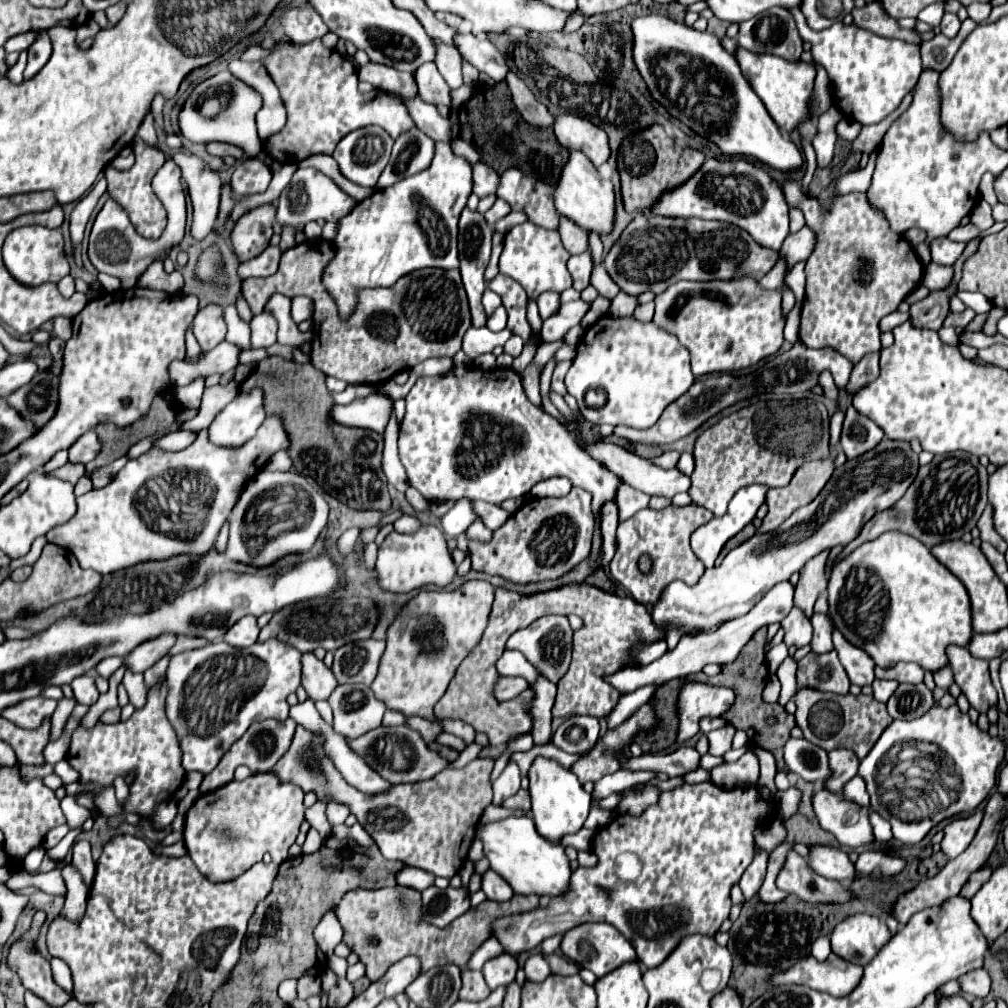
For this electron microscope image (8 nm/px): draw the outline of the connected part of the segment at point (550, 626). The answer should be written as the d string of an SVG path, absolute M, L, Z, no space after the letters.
M542 616L540 620L536 620L534 624L530 624L528 628L514 632L508 642L506 648L510 650L518 650L526 656L526 660L550 682L558 684L558 680L566 674L566 670L570 668L570 660L572 660L572 628L566 616Z

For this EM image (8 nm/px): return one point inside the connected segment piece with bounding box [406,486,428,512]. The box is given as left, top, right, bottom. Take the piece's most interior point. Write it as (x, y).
(418, 503)

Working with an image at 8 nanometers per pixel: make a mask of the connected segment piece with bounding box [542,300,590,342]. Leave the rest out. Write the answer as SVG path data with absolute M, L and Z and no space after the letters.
M582 300L576 302L568 302L564 306L560 306L558 312L554 312L550 318L544 320L542 324L542 340L544 342L554 342L554 340L562 340L564 334L574 328L582 316L588 312L588 304Z

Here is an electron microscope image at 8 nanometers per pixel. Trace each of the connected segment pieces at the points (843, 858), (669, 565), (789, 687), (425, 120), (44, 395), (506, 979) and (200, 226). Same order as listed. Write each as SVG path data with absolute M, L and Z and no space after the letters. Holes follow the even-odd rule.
M812 846L810 848L810 866L822 874L824 878L838 880L838 882L852 882L856 878L854 862L848 858L848 854L834 846Z
M670 504L664 510L646 508L638 512L638 516L632 516L630 520L618 524L618 550L610 562L612 578L618 580L634 596L634 600L642 604L654 604L654 600L658 600L658 596L662 594L662 588L666 588L666 584L670 584L672 580L696 584L704 572L704 564L692 552L690 536L696 528L710 520L712 514L696 504L690 506ZM644 554L652 558L652 570L648 574L640 572L638 568L638 560Z
M788 656L788 658L780 664L776 676L782 678L782 692L780 692L778 704L780 704L780 706L786 706L786 704L790 702L790 698L794 696L794 692L796 692L796 660Z
M420 98L414 100L414 104L406 104L408 112L412 114L412 120L416 126L434 142L450 142L450 120L442 118L436 110L436 106L422 102Z
M38 372L26 386L22 386L22 390L10 394L6 402L34 426L46 424L46 420L54 416L58 404L58 376Z
M502 954L502 956L488 960L482 968L482 974L484 974L490 990L494 990L494 988L500 988L500 986L508 986L514 980L516 970L518 970L518 964L516 964L514 956Z
M178 152L172 156L174 162L182 168L182 178L188 184L188 194L194 206L194 220L192 220L192 236L204 238L212 232L218 216L218 188L222 188L220 172L212 170L202 158L194 154Z

